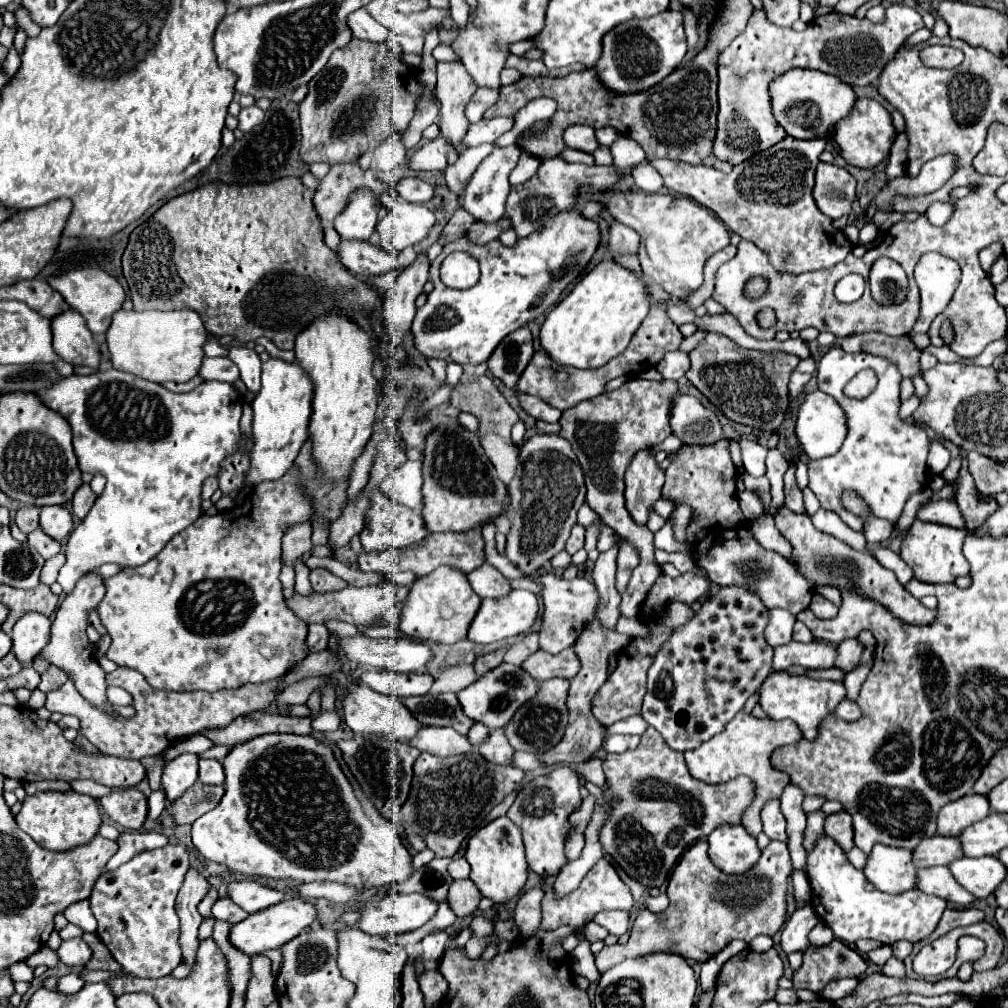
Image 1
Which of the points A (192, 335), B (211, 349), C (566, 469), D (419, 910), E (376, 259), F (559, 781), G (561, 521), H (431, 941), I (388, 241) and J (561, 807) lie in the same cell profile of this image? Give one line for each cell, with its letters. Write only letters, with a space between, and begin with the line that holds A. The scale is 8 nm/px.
A
B
C G
D
E
F J
H
I

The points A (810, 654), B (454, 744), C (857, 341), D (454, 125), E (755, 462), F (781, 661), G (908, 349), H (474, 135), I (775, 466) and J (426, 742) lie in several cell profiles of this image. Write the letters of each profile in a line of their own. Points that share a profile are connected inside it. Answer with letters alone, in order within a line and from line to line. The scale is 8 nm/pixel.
A F
B J
C G
D
E
H
I

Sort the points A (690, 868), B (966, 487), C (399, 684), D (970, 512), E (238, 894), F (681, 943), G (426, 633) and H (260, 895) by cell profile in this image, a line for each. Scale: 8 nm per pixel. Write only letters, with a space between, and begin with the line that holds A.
A F
B D
C
E H
G

